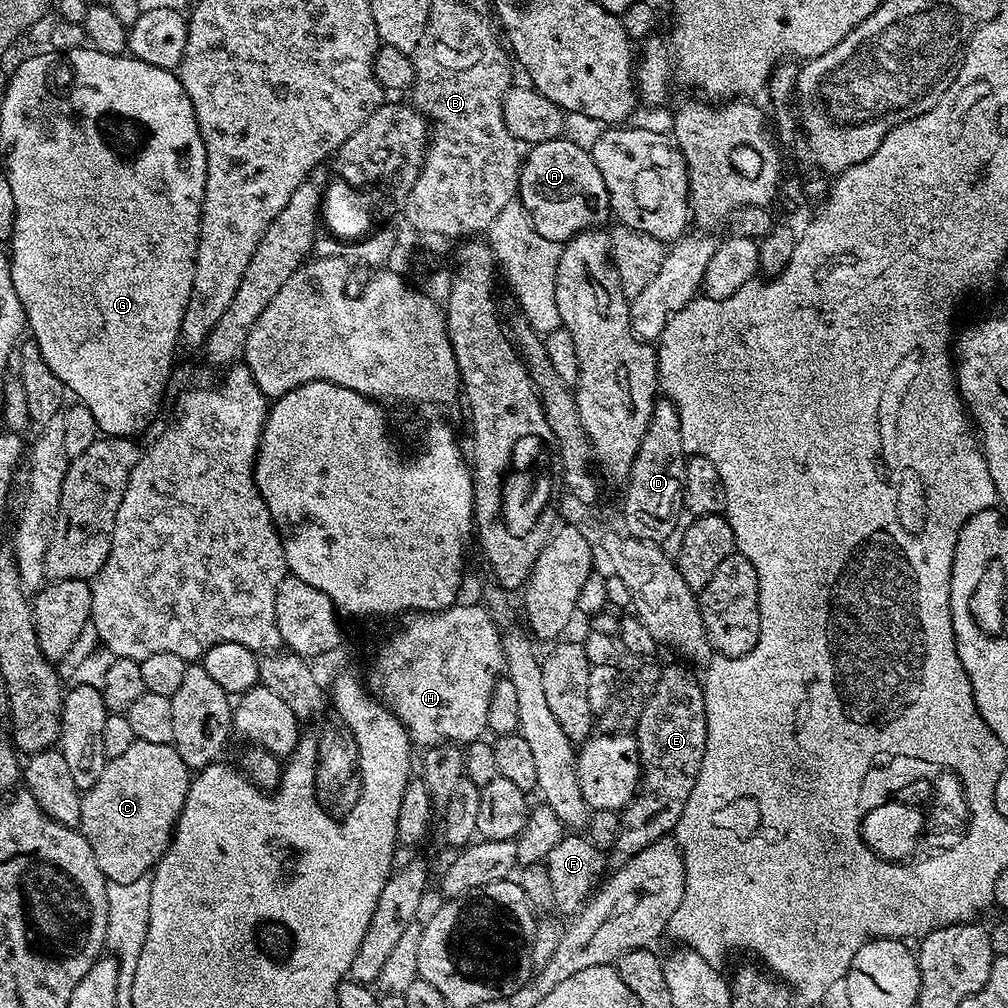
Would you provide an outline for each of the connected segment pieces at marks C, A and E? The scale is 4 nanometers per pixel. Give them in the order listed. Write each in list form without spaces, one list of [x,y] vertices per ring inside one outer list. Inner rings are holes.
[[[135,740],[118,758],[105,763],[98,782],[94,782],[94,786],[90,786],[90,790],[80,797],[78,830],[86,842],[90,842],[94,862],[98,862],[98,870],[108,884],[134,882],[155,869],[156,863],[164,857],[164,851],[172,843],[172,833],[186,802],[189,783],[190,770],[186,762],[178,758],[178,750],[171,744]]]
[[[569,138],[531,145],[520,165],[518,198],[544,238],[567,242],[580,232],[595,229],[610,216],[606,182],[591,151]]]
[[[683,663],[661,667],[658,679],[634,729],[638,754],[640,755],[640,786],[627,806],[620,812],[619,828],[610,854],[613,867],[620,867],[629,857],[640,853],[654,841],[667,837],[682,818],[682,810],[694,790],[698,770],[706,750],[706,718],[704,717],[704,690],[691,667]]]

